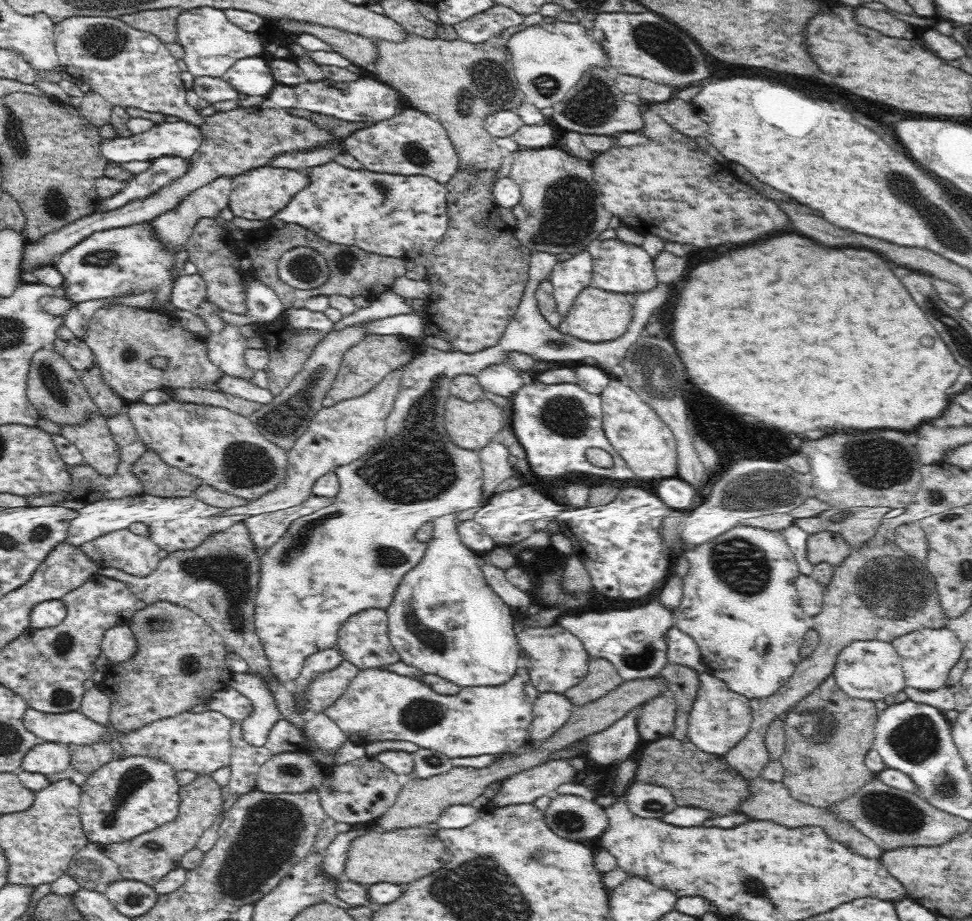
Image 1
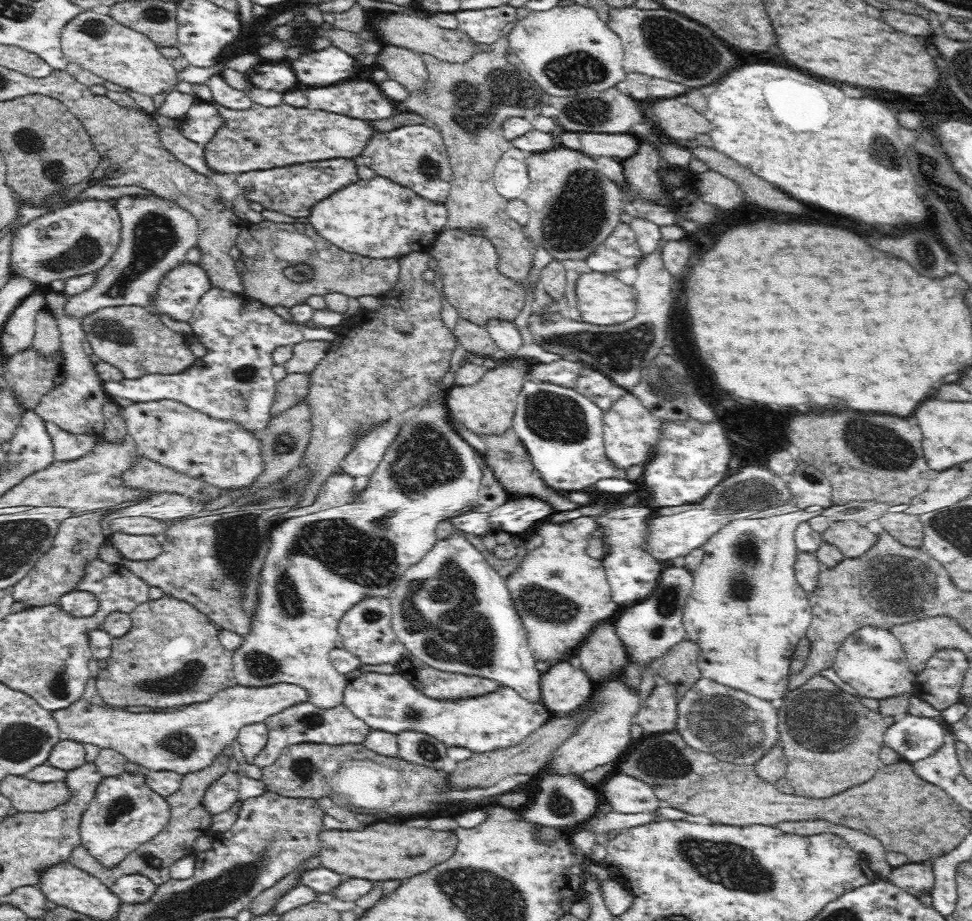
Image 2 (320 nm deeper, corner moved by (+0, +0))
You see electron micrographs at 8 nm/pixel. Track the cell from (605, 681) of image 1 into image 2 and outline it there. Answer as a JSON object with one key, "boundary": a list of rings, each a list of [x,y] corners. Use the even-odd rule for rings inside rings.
{"boundary":[[[606,622],[594,628],[574,654],[575,662],[588,677],[600,683],[616,677],[616,673],[622,673],[623,666],[629,660],[622,639],[616,634],[615,625]]]}

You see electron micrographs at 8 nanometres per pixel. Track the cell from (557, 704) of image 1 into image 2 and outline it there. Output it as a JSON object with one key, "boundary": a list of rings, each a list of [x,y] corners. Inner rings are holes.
{"boundary":[[[575,661],[550,664],[541,676],[540,689],[545,709],[557,717],[576,713],[594,692],[592,679]]]}

